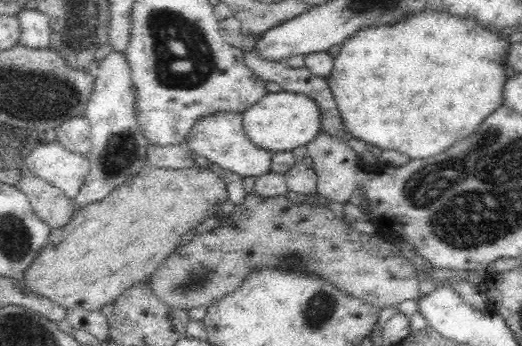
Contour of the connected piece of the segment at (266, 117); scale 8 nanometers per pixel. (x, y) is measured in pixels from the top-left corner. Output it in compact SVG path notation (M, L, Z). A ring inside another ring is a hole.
M270 92L240 113L241 127L249 141L259 149L272 153L292 151L305 146L321 132L319 107L313 99L290 92Z

